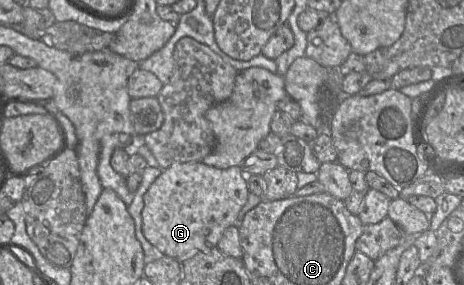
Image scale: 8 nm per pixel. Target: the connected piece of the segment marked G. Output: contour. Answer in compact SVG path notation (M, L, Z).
M202 162L174 163L144 194L142 233L163 255L181 263L193 253L217 250L225 229L237 223L248 195L247 176L240 166L219 169Z

